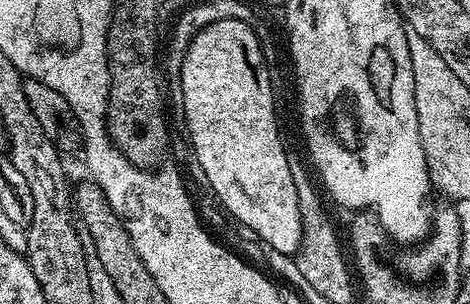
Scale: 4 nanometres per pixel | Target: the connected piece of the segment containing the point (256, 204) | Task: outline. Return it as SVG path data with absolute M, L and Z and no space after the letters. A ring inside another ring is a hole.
M219 19L219 23L211 23L211 27L203 27L195 39L187 47L184 57L180 58L179 64L182 67L182 97L183 111L185 112L185 128L187 138L193 144L193 153L197 156L197 165L201 168L201 173L205 176L207 184L213 188L215 196L221 200L221 205L238 221L241 225L246 225L255 236L258 242L275 247L275 251L293 255L301 247L301 232L303 223L299 215L299 191L295 191L295 179L293 178L294 162L289 162L289 153L285 150L285 145L281 142L281 129L277 126L277 113L273 110L273 85L269 82L269 69L265 66L266 50L252 29L247 23L239 19Z

